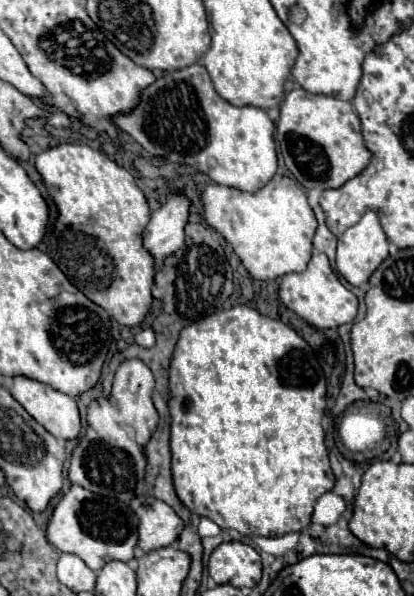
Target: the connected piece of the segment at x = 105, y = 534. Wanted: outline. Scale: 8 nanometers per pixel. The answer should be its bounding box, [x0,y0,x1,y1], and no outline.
[46,485,136,571]

